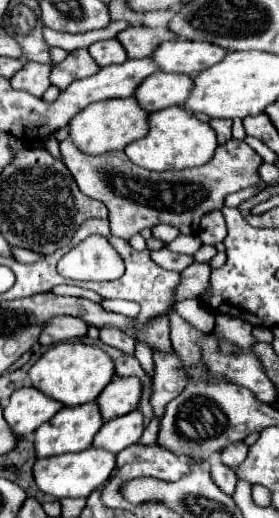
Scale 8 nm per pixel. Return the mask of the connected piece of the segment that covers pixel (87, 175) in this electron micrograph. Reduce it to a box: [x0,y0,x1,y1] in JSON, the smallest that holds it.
[60,139,262,241]

